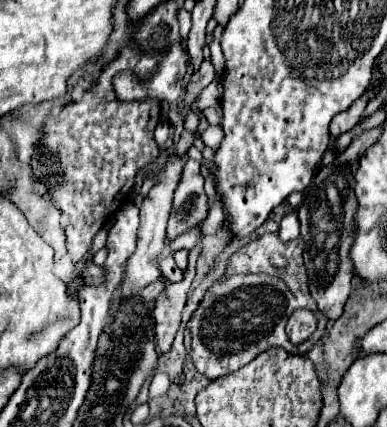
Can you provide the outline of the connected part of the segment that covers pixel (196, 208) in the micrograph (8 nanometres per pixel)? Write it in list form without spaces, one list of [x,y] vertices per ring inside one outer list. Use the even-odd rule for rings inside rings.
[[[188,159],[174,191],[174,203],[168,219],[168,239],[174,239],[188,229],[196,227],[208,213],[208,199],[204,193],[204,177],[200,175],[200,163]]]

